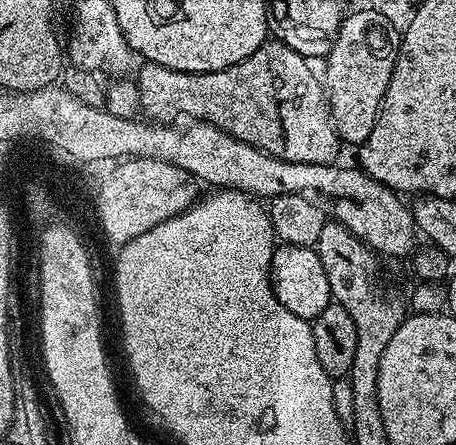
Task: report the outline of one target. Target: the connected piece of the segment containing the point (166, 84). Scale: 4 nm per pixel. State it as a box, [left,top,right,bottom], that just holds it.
[136,40,340,164]

